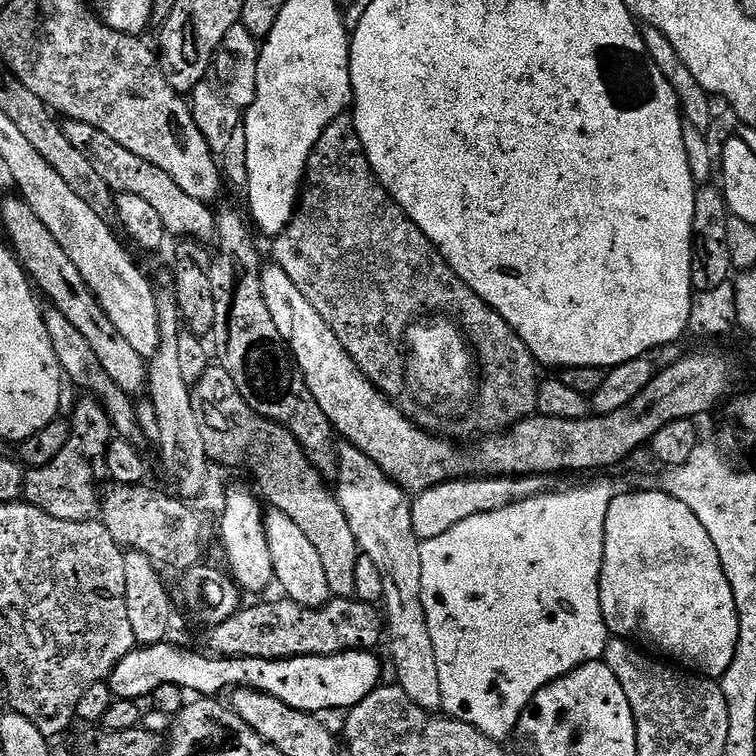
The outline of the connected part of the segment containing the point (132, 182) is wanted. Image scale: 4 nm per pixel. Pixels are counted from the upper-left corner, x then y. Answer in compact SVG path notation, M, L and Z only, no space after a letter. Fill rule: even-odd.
M64 120L62 127L66 138L70 138L70 143L94 166L94 171L106 181L106 186L110 186L112 191L119 194L135 194L138 198L150 202L154 206L154 211L158 213L158 218L162 218L162 226L169 237L172 236L193 236L196 240L212 240L216 234L216 219L214 212L211 212L209 205L198 198L190 198L166 170L158 170L158 166L150 166L138 154L130 154L126 146L118 146L114 138L106 138L102 130L94 130L92 126L86 126L84 122L77 120Z

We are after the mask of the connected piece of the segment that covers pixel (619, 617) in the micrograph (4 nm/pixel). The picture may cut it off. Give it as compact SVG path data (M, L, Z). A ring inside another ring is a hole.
M628 490L625 493L625 496L613 495L606 514L600 571L600 605L604 625L613 637L640 646L649 644L652 648L660 648L661 657L669 656L664 658L701 677L723 678L726 670L730 670L730 662L734 662L740 619L730 582L722 570L714 542L710 542L710 534L706 534L702 522L698 522L698 518L694 518L694 514L690 514L678 498L659 490Z

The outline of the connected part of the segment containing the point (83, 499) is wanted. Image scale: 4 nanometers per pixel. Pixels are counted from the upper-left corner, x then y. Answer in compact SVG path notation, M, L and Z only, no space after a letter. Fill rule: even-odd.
M95 398L84 399L88 400L80 400L76 404L76 413L73 414L72 420L70 419L68 441L62 454L58 454L58 458L54 458L54 462L50 462L50 466L31 469L24 478L23 499L27 503L33 504L38 510L66 522L94 520L100 516L102 492L99 487L96 489L96 467L99 469L103 465L108 446L114 439L112 423L104 409L101 408L100 401Z

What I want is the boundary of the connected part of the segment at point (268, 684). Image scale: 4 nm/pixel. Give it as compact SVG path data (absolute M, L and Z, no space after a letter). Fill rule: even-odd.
M163 642L161 644L150 645L150 646L138 646L132 650L130 654L122 658L119 662L118 666L114 668L111 672L110 676L108 677L106 683L110 688L112 695L115 699L119 700L135 700L141 701L151 697L152 693L155 692L158 686L164 685L175 685L180 687L183 691L192 693L196 696L201 696L204 698L212 698L218 695L221 695L220 692L222 690L226 690L226 692L235 690L237 688L250 688L255 690L255 692L261 692L265 696L270 696L274 698L278 698L279 701L283 702L284 705L290 706L292 709L296 709L299 712L310 712L313 714L325 714L324 712L328 710L338 710L340 708L344 708L343 710L351 710L355 708L357 705L362 703L366 697L369 696L375 689L377 689L380 685L382 680L380 680L382 676L382 668L380 666L379 660L374 656L376 655L373 651L367 650L350 650L344 651L342 653L334 654L332 656L297 656L295 658L290 659L282 659L282 660L266 660L262 657L238 657L238 658L227 658L227 657L219 657L219 656L211 656L205 654L206 656L198 653L192 652L186 648L182 648L180 646L174 646L170 644L171 642Z

